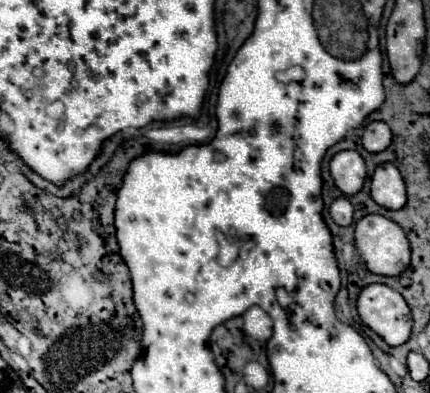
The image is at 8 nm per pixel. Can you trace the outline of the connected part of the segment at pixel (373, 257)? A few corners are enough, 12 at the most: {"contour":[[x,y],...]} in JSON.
{"contour":[[367,214],[355,244],[367,268],[399,276],[411,262],[399,224]]}

